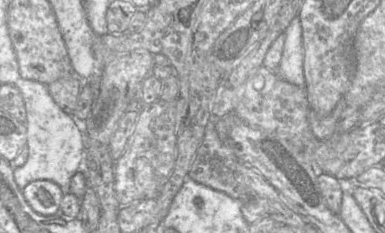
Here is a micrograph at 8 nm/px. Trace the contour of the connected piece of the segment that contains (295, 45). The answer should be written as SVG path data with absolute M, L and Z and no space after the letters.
M298 16L284 34L284 47L277 74L291 84L305 87L302 27Z

